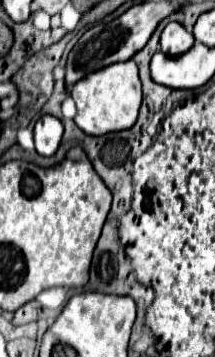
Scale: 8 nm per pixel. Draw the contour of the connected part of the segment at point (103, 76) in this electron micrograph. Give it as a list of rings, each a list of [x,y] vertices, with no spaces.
[[[134,60],[106,66],[98,72],[88,74],[82,82],[76,82],[72,88],[72,98],[76,102],[76,126],[88,136],[104,136],[110,132],[128,130],[134,126],[138,118],[138,110],[142,104],[142,86],[138,78],[138,66]]]

